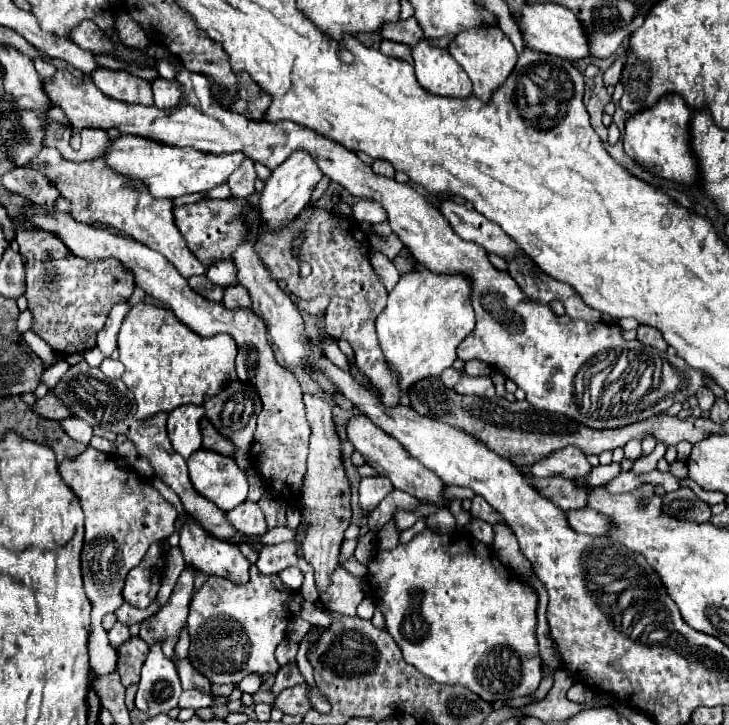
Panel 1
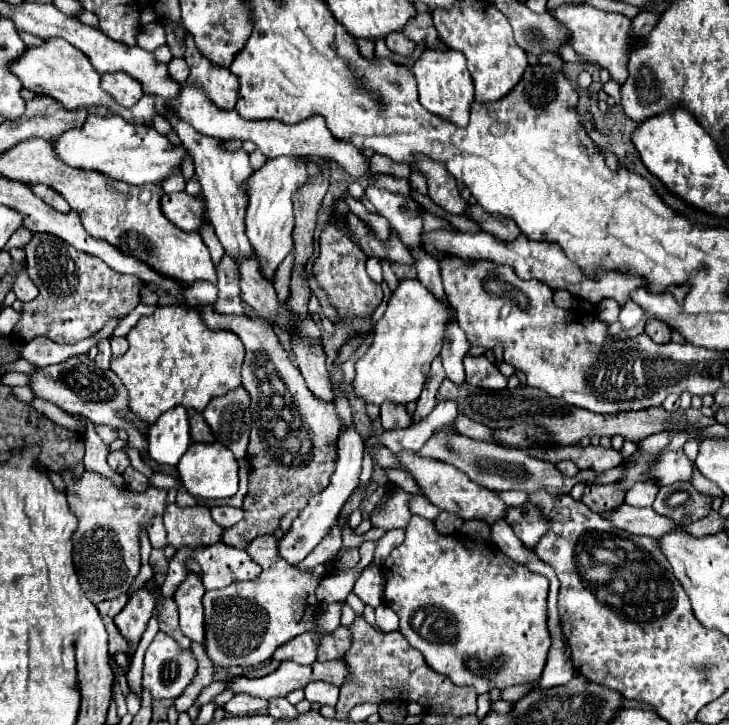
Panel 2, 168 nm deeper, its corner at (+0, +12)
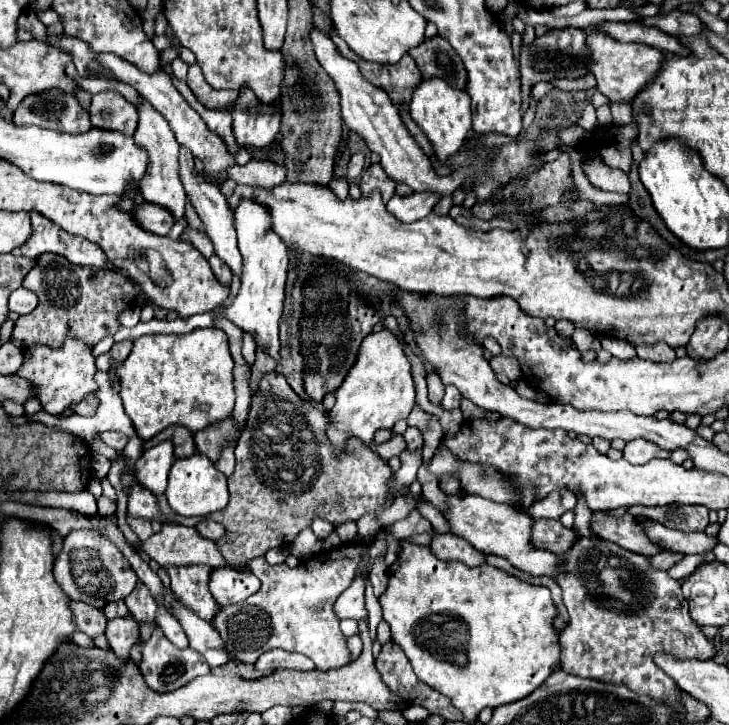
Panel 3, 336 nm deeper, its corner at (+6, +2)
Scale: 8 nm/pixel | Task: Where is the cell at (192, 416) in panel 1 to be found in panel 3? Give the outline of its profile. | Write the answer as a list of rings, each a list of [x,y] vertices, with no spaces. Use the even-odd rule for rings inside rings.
[[[162,440],[160,444],[148,448],[136,466],[136,480],[144,484],[152,494],[162,494],[166,490],[168,472],[174,464],[174,444],[172,440]]]

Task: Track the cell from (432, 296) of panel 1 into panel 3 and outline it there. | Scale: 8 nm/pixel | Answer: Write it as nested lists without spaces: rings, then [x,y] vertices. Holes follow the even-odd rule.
[[[382,328],[380,332],[368,334],[362,340],[354,366],[350,368],[342,386],[336,390],[336,404],[330,410],[330,440],[336,446],[344,446],[348,436],[358,436],[362,442],[370,444],[378,428],[392,428],[396,420],[408,418],[414,406],[416,384],[412,378],[410,358],[404,352],[404,342],[388,328]]]

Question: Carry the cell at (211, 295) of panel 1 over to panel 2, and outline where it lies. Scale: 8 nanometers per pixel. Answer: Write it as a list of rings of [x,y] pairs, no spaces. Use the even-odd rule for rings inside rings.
[[[194,282],[184,298],[186,298],[186,304],[214,304],[216,302],[216,294],[218,294],[218,288],[214,284],[206,284],[206,282]]]

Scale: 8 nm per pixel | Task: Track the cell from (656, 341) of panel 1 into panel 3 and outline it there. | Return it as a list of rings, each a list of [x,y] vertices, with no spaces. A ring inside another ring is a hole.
[[[656,342],[656,344],[636,346],[636,354],[638,354],[638,358],[652,360],[652,362],[670,362],[670,360],[676,358],[674,350],[672,350],[666,342]]]

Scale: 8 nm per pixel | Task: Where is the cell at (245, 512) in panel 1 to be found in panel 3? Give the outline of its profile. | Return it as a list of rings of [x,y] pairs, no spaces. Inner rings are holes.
[[[204,520],[204,522],[200,522],[196,528],[198,528],[198,532],[200,532],[204,538],[210,538],[210,540],[220,540],[220,538],[226,534],[224,526],[222,526],[220,522],[214,522],[214,520]]]

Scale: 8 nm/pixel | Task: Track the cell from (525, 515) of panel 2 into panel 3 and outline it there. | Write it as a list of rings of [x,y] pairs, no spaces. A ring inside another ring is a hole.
[[[538,518],[532,524],[530,542],[534,548],[548,550],[554,554],[562,554],[570,548],[570,542],[574,542],[574,530],[568,530],[560,524],[560,520],[546,520]]]

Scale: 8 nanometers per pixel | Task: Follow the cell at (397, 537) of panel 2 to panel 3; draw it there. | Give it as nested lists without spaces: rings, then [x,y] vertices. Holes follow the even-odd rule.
[[[366,581],[365,584],[365,608],[369,617],[370,637],[374,641],[377,638],[377,626],[383,617],[381,605],[373,593],[370,581]]]

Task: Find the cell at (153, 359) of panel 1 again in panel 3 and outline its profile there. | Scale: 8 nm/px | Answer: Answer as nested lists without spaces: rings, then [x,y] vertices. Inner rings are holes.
[[[196,328],[190,334],[140,336],[134,340],[132,352],[124,364],[114,366],[120,380],[120,398],[124,402],[124,410],[138,430],[138,436],[144,440],[150,440],[170,424],[180,424],[190,432],[198,432],[202,426],[208,426],[210,422],[218,422],[218,418],[232,414],[236,400],[232,386],[232,368],[234,360],[228,350],[228,336],[218,328]]]

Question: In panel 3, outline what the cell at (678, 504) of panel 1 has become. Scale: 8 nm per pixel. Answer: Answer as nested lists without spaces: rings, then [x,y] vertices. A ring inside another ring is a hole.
[[[666,504],[666,506],[632,506],[628,508],[632,516],[646,516],[650,520],[662,522],[668,528],[682,532],[702,532],[708,526],[708,510],[704,506],[688,504]]]

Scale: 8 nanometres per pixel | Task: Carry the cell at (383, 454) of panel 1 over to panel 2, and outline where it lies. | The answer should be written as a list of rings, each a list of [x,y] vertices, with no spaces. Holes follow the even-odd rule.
[[[400,452],[396,454],[396,458],[404,464],[406,472],[410,472],[416,482],[422,488],[422,494],[440,510],[446,510],[450,514],[460,516],[462,520],[484,520],[486,524],[494,524],[496,520],[502,520],[506,516],[508,506],[488,488],[480,488],[480,484],[468,480],[468,476],[464,476],[464,472],[460,472],[458,468],[452,468],[452,464],[444,464],[432,458],[420,458],[414,452]]]

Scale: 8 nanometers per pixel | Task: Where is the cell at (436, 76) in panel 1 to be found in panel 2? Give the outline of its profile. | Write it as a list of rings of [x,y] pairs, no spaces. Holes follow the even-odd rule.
[[[424,50],[422,56],[414,62],[412,66],[414,78],[418,82],[418,92],[420,92],[420,104],[432,112],[442,116],[444,120],[456,124],[456,126],[466,126],[468,124],[468,112],[474,102],[474,84],[466,68],[466,58],[462,52],[448,50],[448,52],[438,52],[438,50]]]

